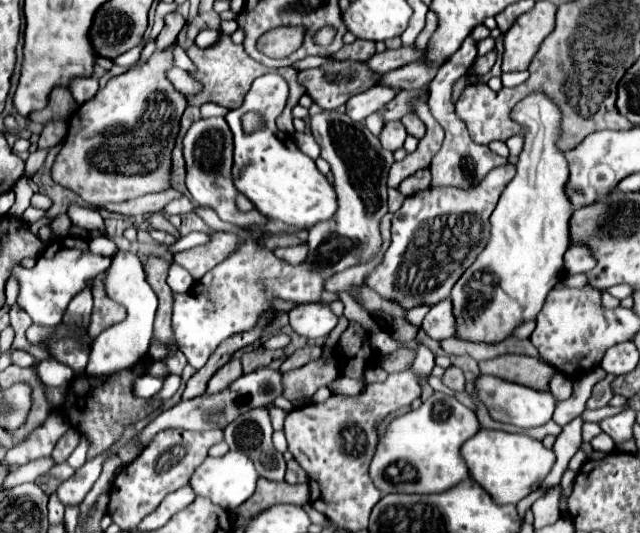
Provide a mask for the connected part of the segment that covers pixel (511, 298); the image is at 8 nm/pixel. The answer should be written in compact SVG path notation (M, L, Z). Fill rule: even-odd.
M537 91L511 109L511 121L521 125L525 143L519 153L517 173L489 219L489 241L451 291L461 339L473 343L507 339L521 321L537 317L547 293L561 279L561 261L569 247L569 221L575 211L565 191L569 163L557 147L561 117L559 105Z

